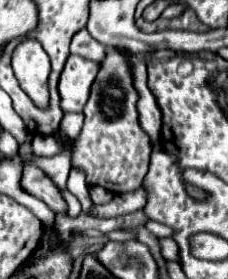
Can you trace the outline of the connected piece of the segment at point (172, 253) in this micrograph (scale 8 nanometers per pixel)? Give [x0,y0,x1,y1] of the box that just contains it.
[160,239,180,263]

